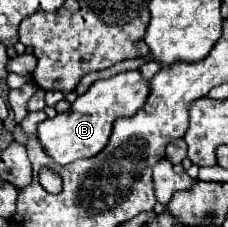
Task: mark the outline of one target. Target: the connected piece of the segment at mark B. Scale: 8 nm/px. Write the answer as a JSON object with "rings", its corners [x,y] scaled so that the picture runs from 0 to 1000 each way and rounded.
{"rings":[[[605,308],[526,317],[465,352],[421,352],[377,414],[342,423],[316,449],[298,493],[167,546],[167,617],[184,626],[193,661],[272,731],[351,696],[404,696],[465,643],[500,529],[526,511],[596,502],[596,485],[632,467],[649,414],[658,414],[658,361],[623,344]]]}

